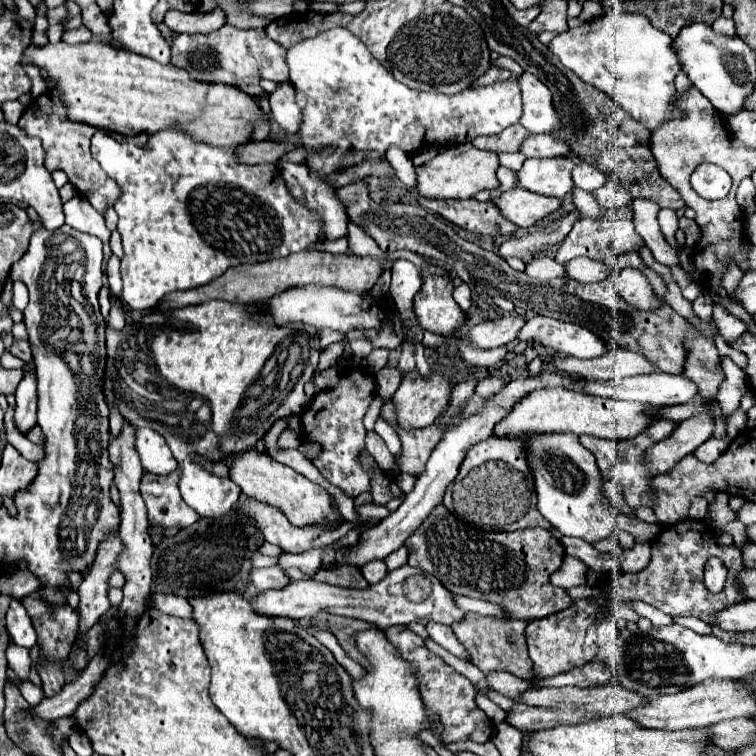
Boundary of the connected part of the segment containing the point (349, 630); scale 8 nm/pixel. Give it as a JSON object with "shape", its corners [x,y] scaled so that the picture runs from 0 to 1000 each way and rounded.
{"shape":[[[440,813],[435,816],[435,835],[443,840],[443,845],[448,848],[448,853],[456,858],[459,866],[464,866],[464,872],[470,872],[472,877],[483,880],[483,869],[478,869],[478,864],[470,858],[467,853],[467,837],[470,835],[478,835],[478,832],[488,832],[493,827],[483,824],[483,821],[475,821],[475,819],[464,819],[464,816],[448,816],[448,813]]]}

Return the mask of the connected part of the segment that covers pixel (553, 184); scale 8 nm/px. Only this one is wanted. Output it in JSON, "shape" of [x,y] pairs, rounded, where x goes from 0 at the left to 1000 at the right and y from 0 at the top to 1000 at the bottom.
{"shape":[[[750,208],[739,210],[697,210],[687,224],[687,247],[721,258],[747,261],[758,250],[755,224],[761,216]]]}

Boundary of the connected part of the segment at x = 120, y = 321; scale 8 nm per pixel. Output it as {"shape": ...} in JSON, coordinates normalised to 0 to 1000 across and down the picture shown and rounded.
{"shape":[[[144,385],[144,390],[147,390],[147,417],[144,417],[142,427],[144,427],[144,433],[149,433],[149,435],[160,435],[160,430],[165,430],[163,403],[160,403],[157,393],[149,390],[149,385]]]}

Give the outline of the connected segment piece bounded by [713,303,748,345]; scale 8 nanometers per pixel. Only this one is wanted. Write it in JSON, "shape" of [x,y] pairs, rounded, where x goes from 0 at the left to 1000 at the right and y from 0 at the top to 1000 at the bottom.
{"shape":[[[951,401],[943,403],[943,422],[963,456],[989,437],[985,426],[967,417]]]}

